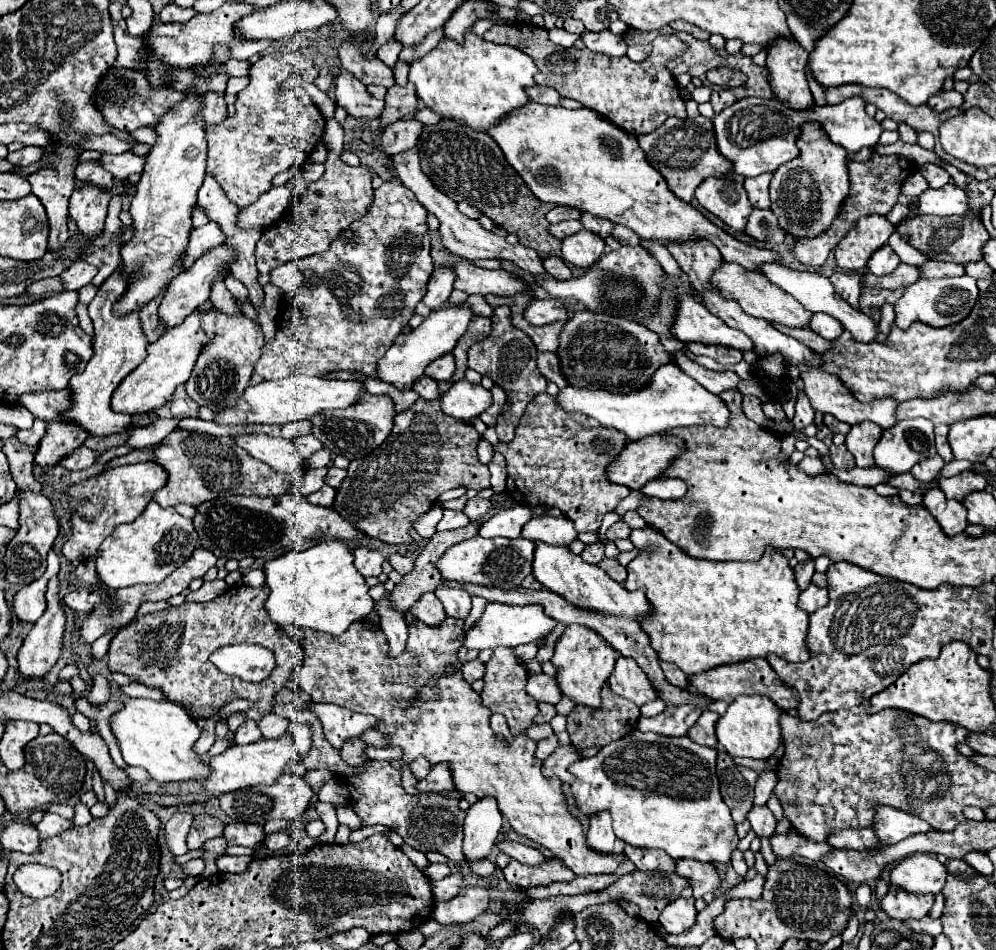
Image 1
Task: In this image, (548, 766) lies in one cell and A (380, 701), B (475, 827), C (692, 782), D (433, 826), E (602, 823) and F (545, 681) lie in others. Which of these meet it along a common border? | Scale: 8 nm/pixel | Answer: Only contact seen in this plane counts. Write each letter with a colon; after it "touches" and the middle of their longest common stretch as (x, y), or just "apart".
A: touches (549, 776)
B: apart
C: touches (571, 772)
D: apart
E: apart
F: apart

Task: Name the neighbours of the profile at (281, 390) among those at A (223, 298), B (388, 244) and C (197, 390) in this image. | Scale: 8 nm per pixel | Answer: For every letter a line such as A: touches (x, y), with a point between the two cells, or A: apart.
A: apart
B: touches (293, 374)
C: touches (236, 403)

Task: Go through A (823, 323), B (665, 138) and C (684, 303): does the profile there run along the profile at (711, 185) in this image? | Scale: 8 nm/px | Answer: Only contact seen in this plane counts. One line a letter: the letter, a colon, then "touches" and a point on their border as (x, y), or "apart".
A: apart
B: touches (699, 184)
C: apart

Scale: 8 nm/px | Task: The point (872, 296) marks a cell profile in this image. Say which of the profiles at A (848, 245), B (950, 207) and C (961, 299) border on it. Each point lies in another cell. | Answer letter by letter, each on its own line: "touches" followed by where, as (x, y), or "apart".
A: apart
B: apart
C: touches (900, 297)

